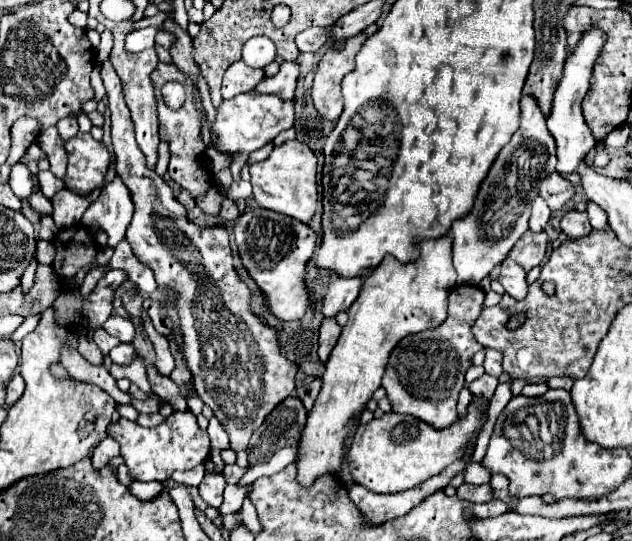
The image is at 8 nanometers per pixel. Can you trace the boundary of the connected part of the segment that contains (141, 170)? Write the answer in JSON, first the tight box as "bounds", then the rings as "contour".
{"bounds":[101,63,297,467],"contour":[[[103,63],[101,77],[107,89],[107,101],[111,109],[111,141],[113,141],[113,151],[117,159],[117,175],[129,187],[133,203],[135,203],[135,215],[127,227],[127,239],[131,243],[135,257],[153,269],[157,285],[163,289],[169,289],[175,295],[173,307],[179,315],[183,353],[193,373],[195,389],[199,397],[205,401],[205,405],[213,409],[215,417],[227,431],[231,439],[231,449],[237,453],[237,465],[247,467],[245,451],[247,451],[249,437],[263,423],[263,419],[273,411],[273,407],[277,407],[285,397],[289,397],[295,391],[297,365],[281,355],[279,331],[271,327],[269,323],[265,323],[261,315],[255,315],[251,311],[253,293],[247,287],[247,283],[241,281],[241,277],[237,275],[233,267],[233,251],[229,245],[227,227],[225,225],[199,227],[187,219],[185,205],[181,205],[175,199],[171,187],[161,177],[153,175],[153,171],[147,171],[145,167],[145,157],[141,155],[135,143],[133,121],[129,115],[129,107],[125,103],[123,85],[121,85],[119,75],[113,71],[109,63]]]}

